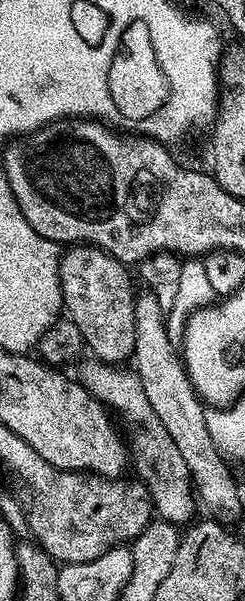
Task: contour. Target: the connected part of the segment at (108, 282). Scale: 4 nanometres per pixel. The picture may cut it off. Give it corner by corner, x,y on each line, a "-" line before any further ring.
75,245
61,254
58,274
65,316
80,327
83,346
107,365
129,362
136,347
136,292
131,270
92,245

